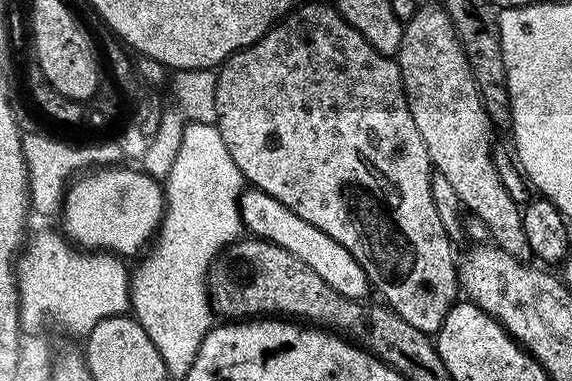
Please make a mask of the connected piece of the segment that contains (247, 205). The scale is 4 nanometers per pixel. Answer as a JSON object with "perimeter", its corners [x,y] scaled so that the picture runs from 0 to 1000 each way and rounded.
{"perimeter":[[[428,493],[418,509],[416,525],[425,598],[432,609],[435,601],[441,609],[435,614],[442,625],[476,633],[486,648],[507,659],[507,669],[528,680],[528,690],[535,690],[535,701],[542,701],[542,711],[549,711],[549,722],[559,724],[563,743],[584,753],[584,764],[591,764],[591,774],[605,774],[608,790],[635,793],[638,787],[636,777],[647,769],[643,724],[640,711],[633,711],[626,680],[619,680],[619,669],[612,669],[612,659],[605,659],[605,648],[584,638],[584,627],[577,627],[577,617],[570,617],[556,596],[535,585],[535,575],[521,575],[521,564],[514,564],[514,554],[507,554],[493,533],[486,533],[486,522],[465,512],[451,493]]]}

